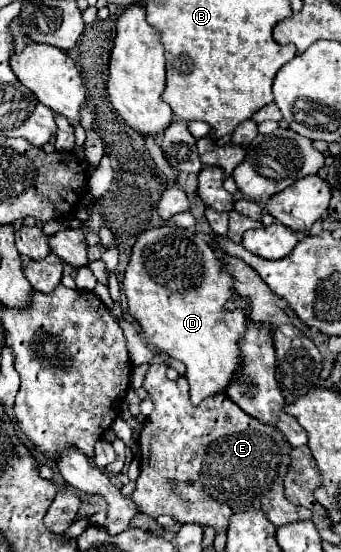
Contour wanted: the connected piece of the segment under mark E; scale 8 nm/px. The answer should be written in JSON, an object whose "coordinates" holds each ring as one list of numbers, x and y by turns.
{"coordinates":[[154,361,144,379,144,389,152,395,154,411,146,419,144,429,138,437,142,461,132,499,140,507,140,511,150,517,170,515,176,517,178,523,200,523,202,527,210,525,216,531,228,527,232,513,248,509,264,511,268,521,276,527,300,519,312,519,312,513,308,509,296,507,284,497,284,475,290,459,290,443,284,439,284,435,276,427,260,423,254,417,246,415,224,393,212,395,212,399,204,399,204,403,200,405,192,405,186,377,170,381,166,377,166,369,168,367,162,361]]}

